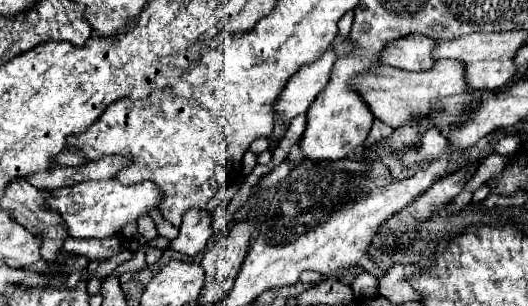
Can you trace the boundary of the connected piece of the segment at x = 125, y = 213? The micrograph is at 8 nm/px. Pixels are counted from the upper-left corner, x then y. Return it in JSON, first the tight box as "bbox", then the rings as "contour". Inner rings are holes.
{"bbox":[45,179,161,239],"contour":[[[107,179],[49,191],[45,205],[49,211],[57,211],[61,215],[71,237],[103,239],[121,231],[129,221],[137,221],[137,217],[149,213],[151,207],[159,207],[159,197],[161,191],[155,187],[155,183],[137,183],[125,187],[117,179]]]}

